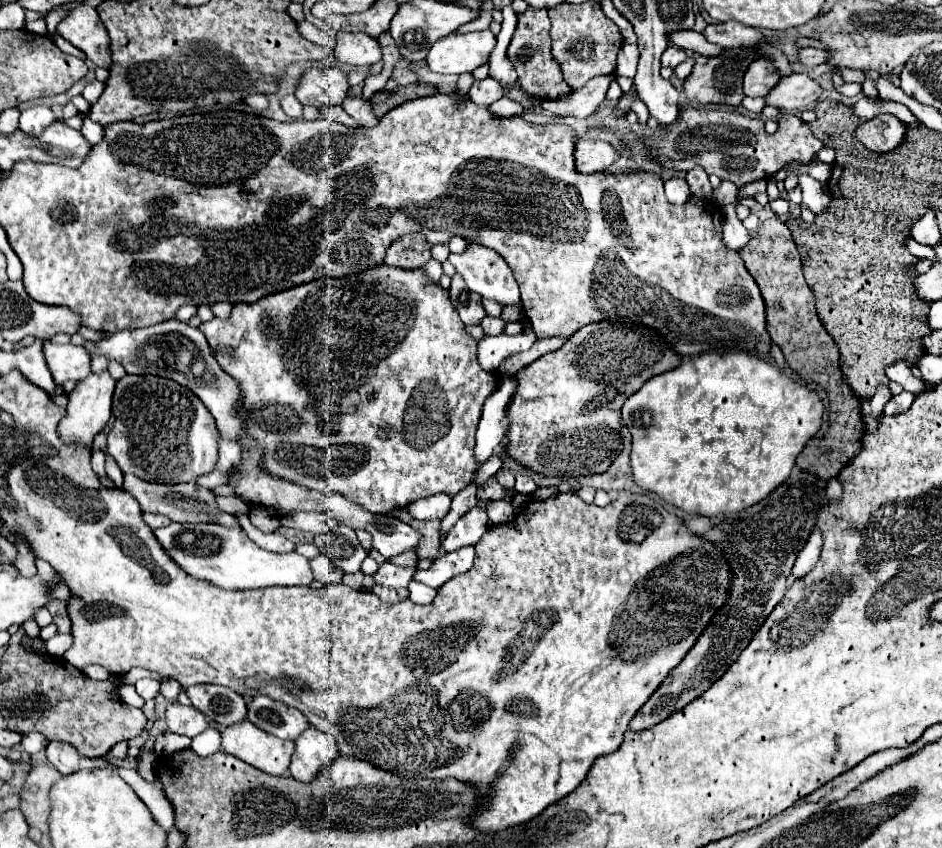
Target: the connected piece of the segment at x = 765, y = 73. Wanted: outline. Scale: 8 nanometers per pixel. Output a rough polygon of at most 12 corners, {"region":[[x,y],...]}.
{"region":[[755,59],[743,77],[743,93],[765,97],[779,81],[767,59]]}

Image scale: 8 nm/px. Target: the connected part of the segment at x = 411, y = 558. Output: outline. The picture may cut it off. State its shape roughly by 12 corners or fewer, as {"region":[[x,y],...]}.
{"region":[[407,551],[391,559],[399,567],[417,569],[417,553]]}

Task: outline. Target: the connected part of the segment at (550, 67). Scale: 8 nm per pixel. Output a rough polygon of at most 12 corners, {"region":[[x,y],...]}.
{"region":[[527,7],[509,59],[533,97],[573,93],[551,55],[547,9]]}

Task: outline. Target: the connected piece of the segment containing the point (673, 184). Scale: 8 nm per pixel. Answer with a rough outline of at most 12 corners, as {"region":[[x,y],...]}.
{"region":[[669,177],[665,195],[671,203],[691,197],[685,179]]}

